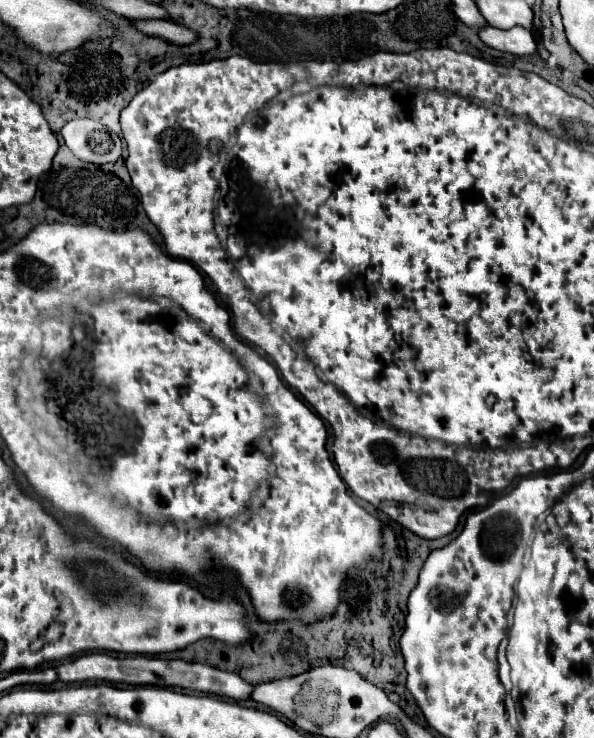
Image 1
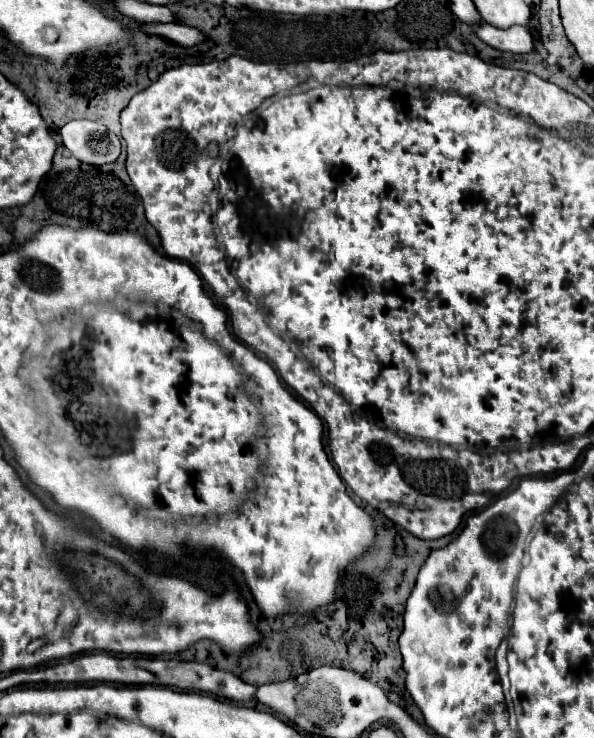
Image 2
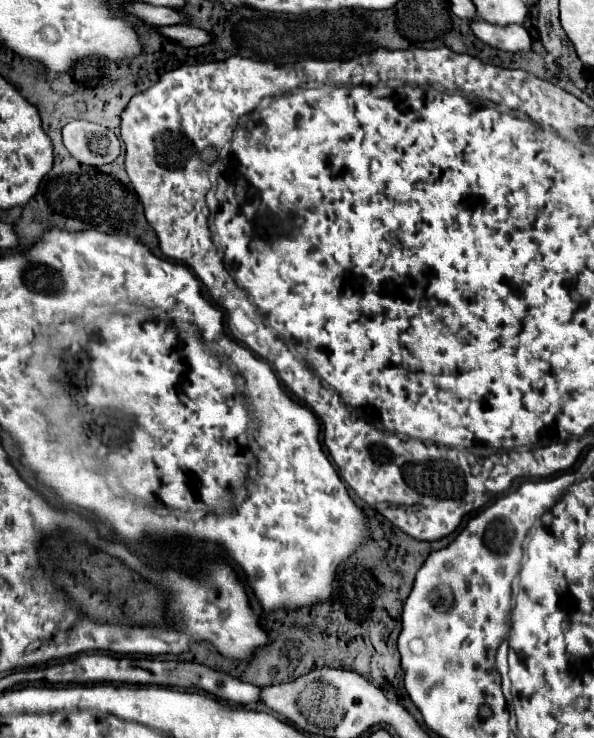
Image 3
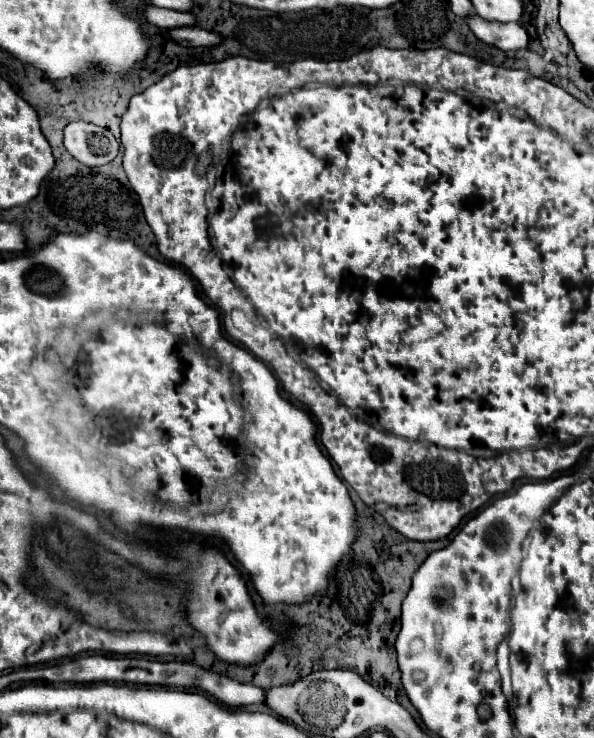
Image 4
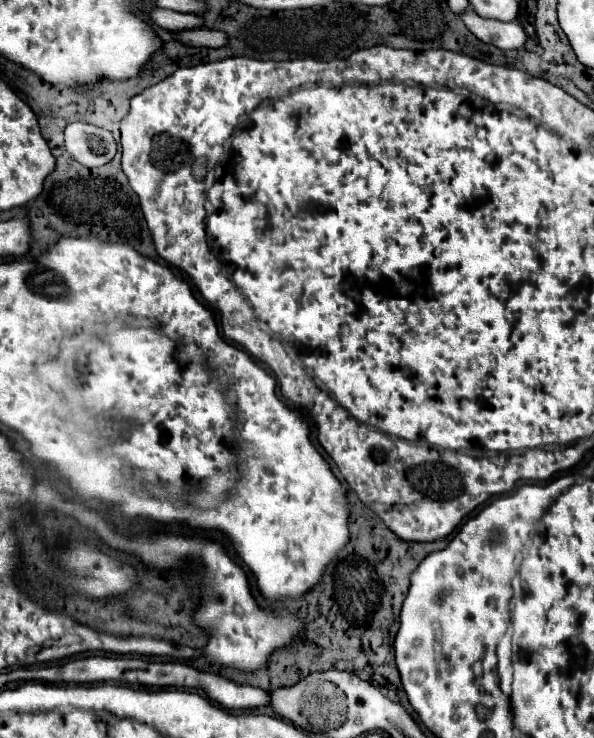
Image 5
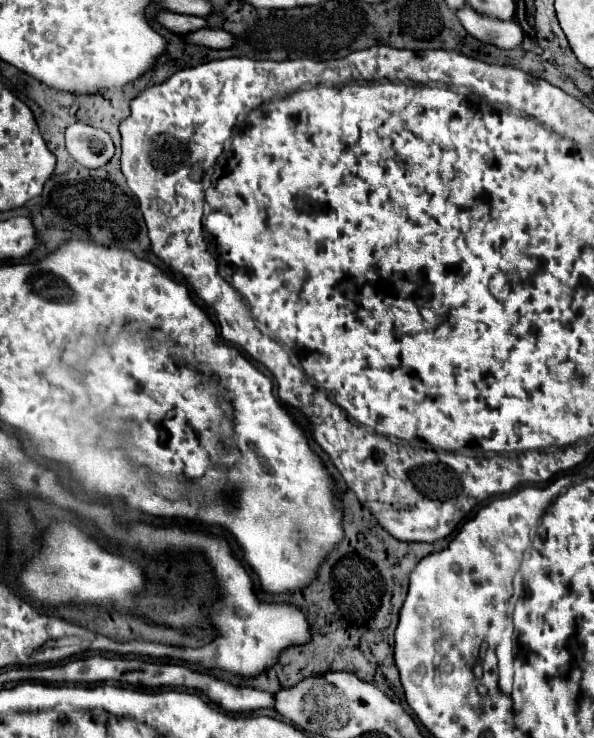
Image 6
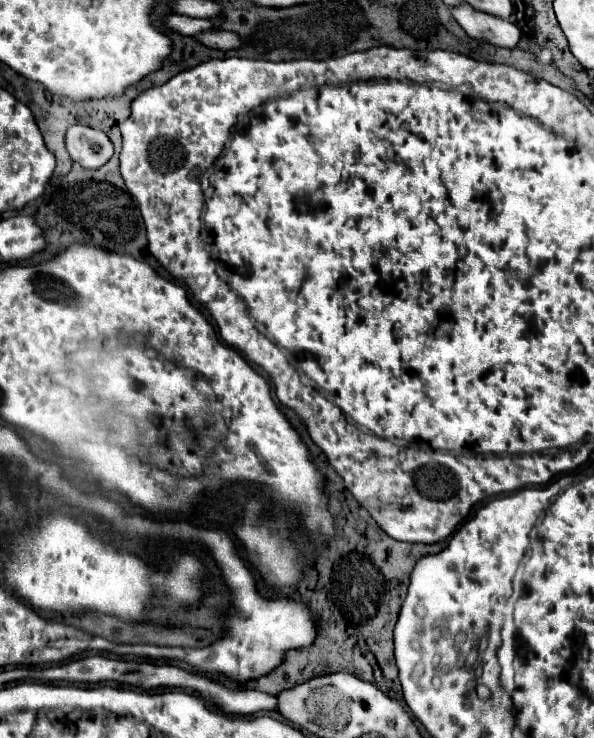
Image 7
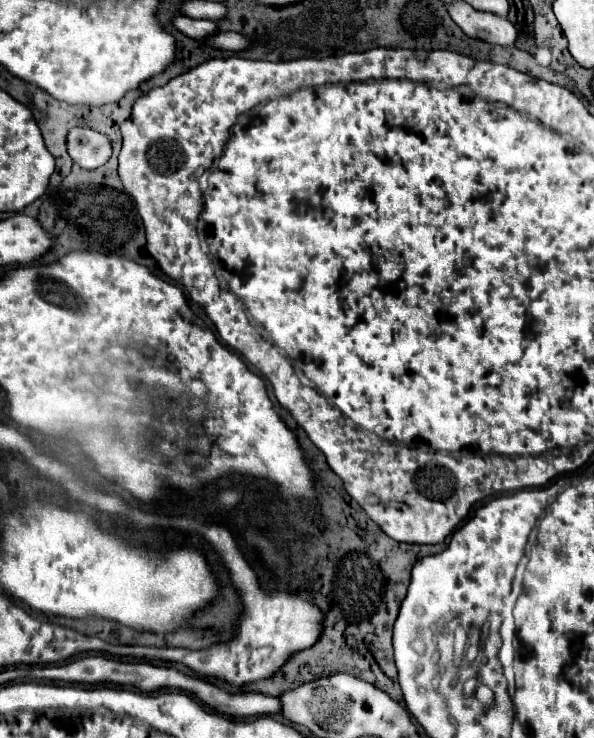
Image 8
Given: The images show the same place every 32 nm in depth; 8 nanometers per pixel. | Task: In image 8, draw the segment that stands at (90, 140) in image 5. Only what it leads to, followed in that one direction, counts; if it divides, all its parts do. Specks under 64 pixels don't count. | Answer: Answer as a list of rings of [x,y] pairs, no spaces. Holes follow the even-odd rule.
[[[82,126],[72,128],[68,132],[66,144],[70,158],[86,170],[100,168],[112,156],[110,140],[92,128],[82,128]]]

